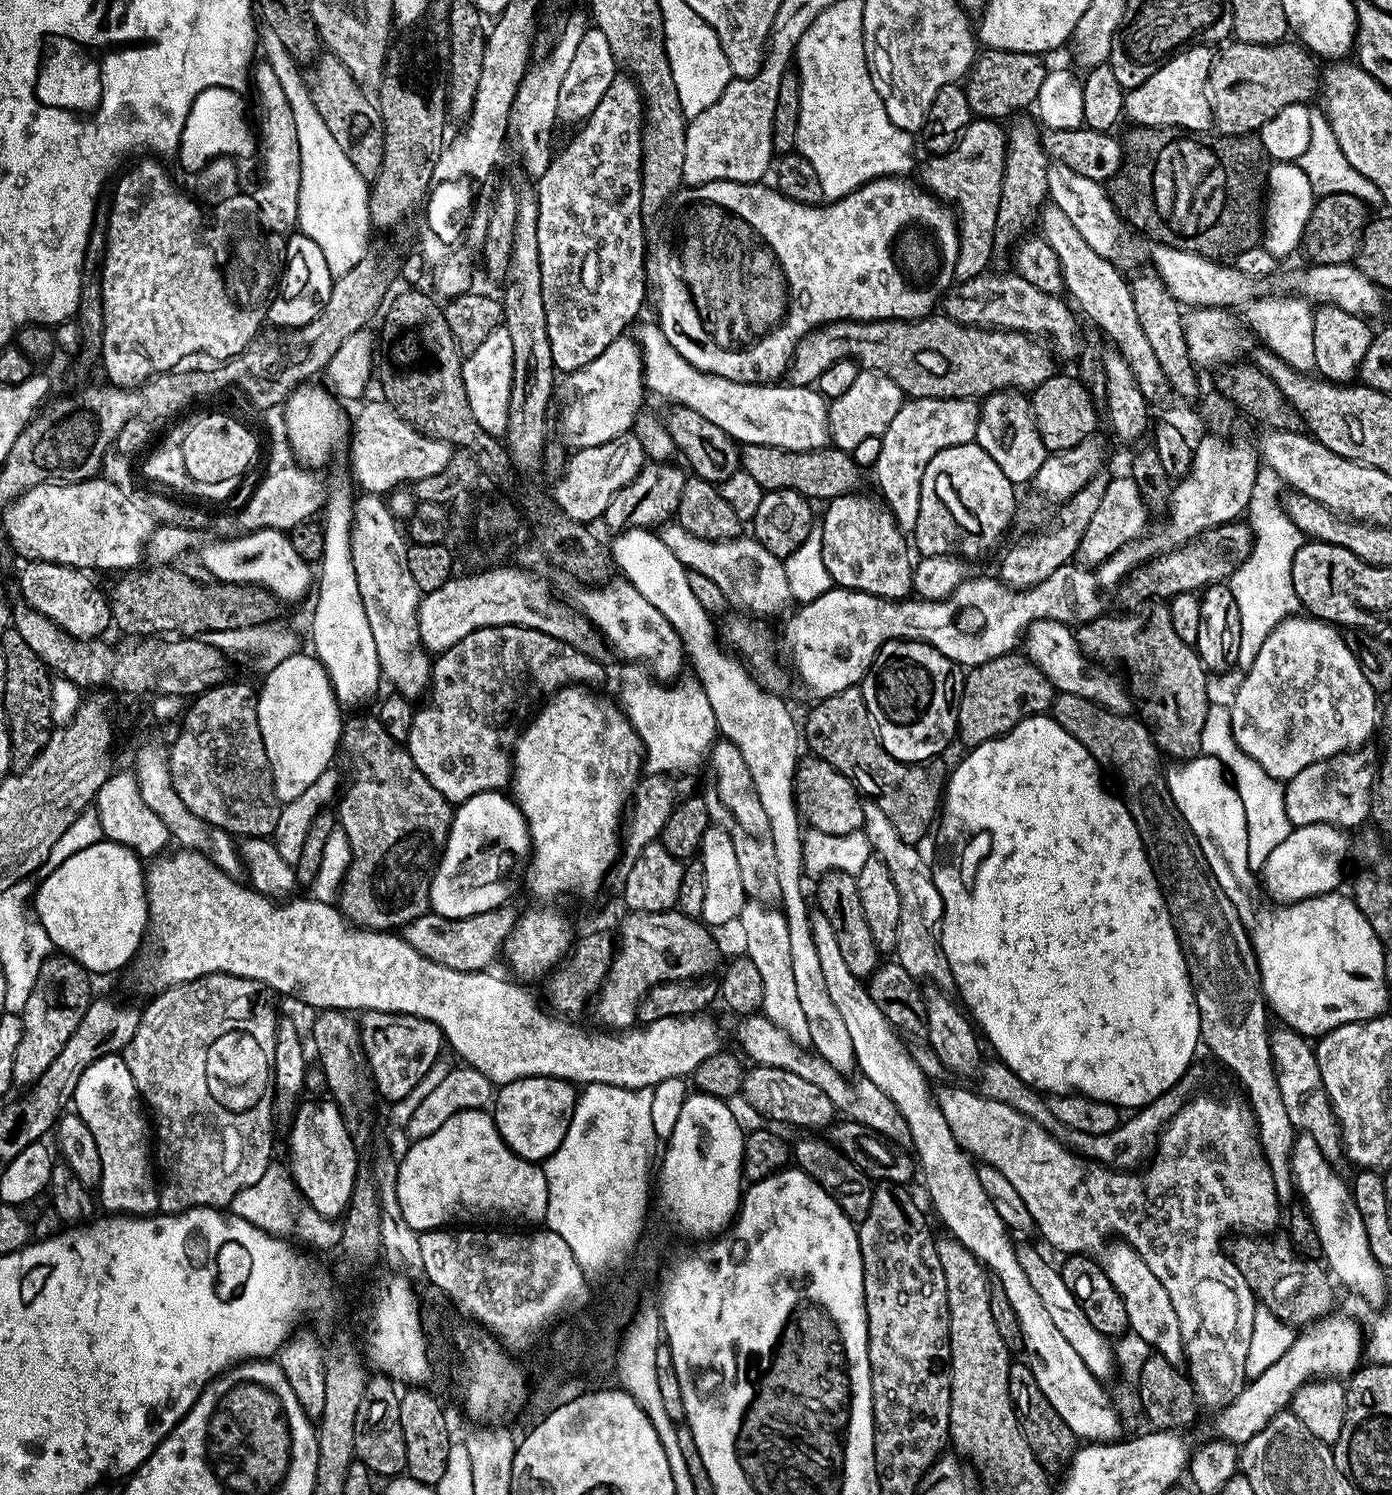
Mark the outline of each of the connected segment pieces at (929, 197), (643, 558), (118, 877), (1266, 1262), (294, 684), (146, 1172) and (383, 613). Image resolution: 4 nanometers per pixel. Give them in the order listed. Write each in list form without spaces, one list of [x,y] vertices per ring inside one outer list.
[[[883,176],[881,180],[872,180],[870,183],[862,185],[858,190],[851,192],[849,196],[844,196],[840,200],[834,200],[817,207],[792,201],[783,193],[777,191],[775,187],[769,186],[767,188],[767,183],[764,182],[739,184],[733,180],[715,180],[709,184],[681,187],[668,201],[666,207],[668,240],[662,241],[656,248],[656,312],[660,315],[658,317],[660,333],[664,335],[666,342],[670,342],[670,346],[674,346],[674,350],[678,350],[678,354],[682,354],[682,358],[686,358],[686,362],[690,362],[690,366],[694,366],[698,370],[708,372],[711,376],[721,376],[734,382],[743,382],[743,384],[766,384],[779,381],[787,373],[788,366],[792,362],[792,356],[796,352],[796,344],[808,331],[819,325],[833,324],[836,320],[923,320],[925,316],[933,315],[935,308],[932,307],[935,304],[937,307],[943,301],[946,293],[953,287],[956,280],[956,263],[958,262],[958,250],[960,249],[958,216],[945,201],[937,200],[931,192],[925,190],[919,183],[916,183],[917,185],[911,184],[910,181],[911,179],[898,176]]]
[[[625,528],[622,532],[617,532],[611,537],[610,540],[610,555],[612,557],[612,563],[618,569],[619,575],[623,579],[627,580],[629,584],[634,586],[634,590],[638,590],[638,594],[642,594],[642,598],[646,598],[646,602],[650,602],[650,606],[654,606],[654,610],[658,610],[658,614],[662,614],[662,618],[666,618],[666,622],[670,622],[670,626],[674,626],[674,630],[680,636],[680,640],[684,643],[684,650],[686,653],[687,663],[690,668],[696,671],[695,679],[698,681],[701,688],[703,688],[706,698],[710,698],[710,710],[714,710],[714,718],[716,719],[716,726],[719,735],[723,739],[730,741],[734,746],[738,746],[738,750],[742,750],[742,758],[746,762],[746,766],[750,769],[750,778],[754,778],[754,786],[758,790],[758,798],[762,801],[762,810],[766,810],[766,818],[770,818],[770,832],[774,834],[774,850],[776,851],[778,861],[778,890],[780,891],[780,898],[778,901],[779,907],[784,913],[786,918],[786,930],[790,933],[790,966],[794,970],[794,986],[798,993],[798,1002],[802,1006],[802,1011],[806,1018],[810,1029],[810,1048],[815,1052],[817,1056],[821,1056],[826,1062],[830,1062],[830,1066],[834,1066],[834,1070],[837,1074],[844,1074],[844,1072],[853,1071],[856,1068],[856,1055],[854,1054],[854,1042],[850,1042],[850,1034],[846,1031],[846,1022],[842,1019],[842,1013],[834,1007],[834,1002],[830,998],[830,994],[826,987],[826,981],[824,975],[822,975],[822,966],[818,963],[818,949],[814,946],[814,938],[812,937],[812,915],[810,913],[810,907],[808,908],[808,900],[804,897],[804,884],[802,879],[804,876],[804,832],[802,831],[802,817],[796,810],[796,794],[794,791],[794,781],[796,778],[796,765],[802,756],[802,732],[798,727],[798,720],[792,717],[792,712],[779,700],[780,696],[775,691],[771,691],[757,679],[755,675],[746,667],[743,659],[737,658],[731,651],[725,650],[723,652],[720,649],[722,647],[721,641],[718,639],[717,629],[712,629],[714,624],[713,617],[709,616],[706,610],[702,610],[701,604],[698,603],[698,598],[694,598],[694,593],[690,591],[690,582],[688,581],[689,569],[684,567],[682,562],[678,562],[678,558],[674,558],[674,554],[670,554],[670,550],[666,547],[666,542],[662,542],[662,538],[655,532],[646,528]]]
[[[102,839],[71,855],[39,881],[34,916],[51,938],[53,949],[71,956],[90,974],[116,972],[133,963],[148,931],[145,875],[145,865],[132,849]]]
[[[1240,1234],[1235,1237],[1237,1240],[1232,1245],[1227,1245],[1226,1251],[1263,1307],[1269,1308],[1284,1324],[1315,1324],[1333,1311],[1333,1279],[1323,1263],[1315,1259],[1305,1259],[1293,1247],[1287,1235],[1280,1235],[1261,1238],[1256,1234]]]
[[[305,652],[294,654],[269,669],[257,693],[256,709],[259,729],[272,770],[275,796],[282,804],[298,798],[311,783],[316,782],[321,774],[331,767],[335,761],[334,754],[339,751],[343,737],[342,709],[333,693],[328,672],[315,655],[306,654]]]
[[[123,1055],[100,1056],[84,1071],[82,1078],[78,1078],[74,1111],[82,1118],[82,1122],[86,1122],[86,1126],[90,1126],[90,1134],[94,1134],[100,1159],[99,1207],[101,1204],[108,1214],[153,1215],[160,1207],[160,1194],[158,1180],[154,1175],[154,1156],[150,1151],[150,1124],[142,1111],[140,1093],[136,1091],[134,1078],[130,1078],[130,1070],[126,1066]]]
[[[364,494],[355,501],[352,513],[352,561],[358,578],[358,594],[366,610],[366,622],[370,622],[370,634],[374,634],[374,646],[378,650],[378,662],[383,679],[393,684],[395,691],[409,698],[423,697],[432,678],[433,661],[420,643],[420,623],[416,611],[420,608],[421,593],[414,586],[410,566],[406,566],[409,541],[402,531],[385,497],[380,494]]]

